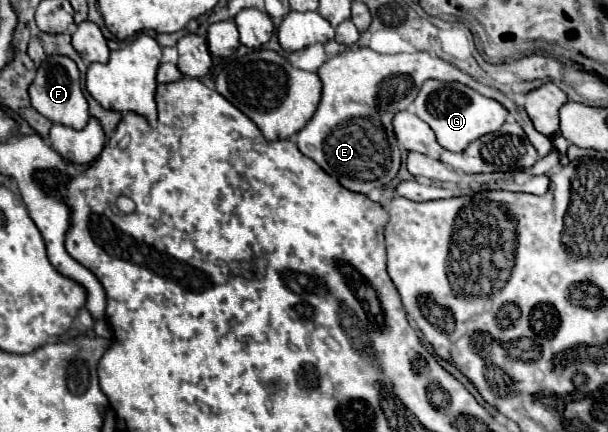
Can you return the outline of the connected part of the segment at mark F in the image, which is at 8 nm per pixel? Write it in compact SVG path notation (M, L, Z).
M55 55L55 57L49 57L47 61L43 61L33 85L29 87L29 97L31 97L31 105L41 115L45 115L51 123L67 125L73 129L83 129L89 121L87 101L79 87L79 69L69 57Z

